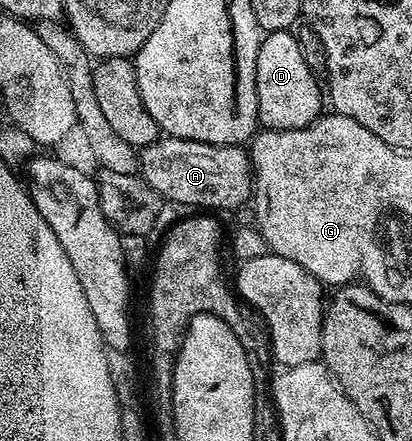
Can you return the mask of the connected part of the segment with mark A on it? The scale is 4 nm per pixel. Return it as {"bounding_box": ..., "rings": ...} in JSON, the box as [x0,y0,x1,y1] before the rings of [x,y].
{"bounding_box":[139,137,254,209],"rings":[[[161,137],[143,148],[139,157],[139,174],[164,201],[184,203],[189,209],[240,207],[254,194],[252,161],[240,145],[216,147],[212,143]]]}

